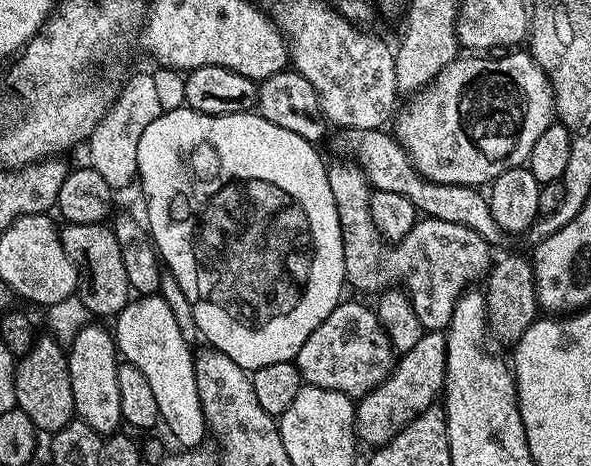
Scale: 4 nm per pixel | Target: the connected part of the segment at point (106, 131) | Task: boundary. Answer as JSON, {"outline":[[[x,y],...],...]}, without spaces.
{"outline":[[[137,73],[126,78],[124,87],[119,91],[106,114],[90,134],[88,164],[95,169],[103,181],[114,191],[120,191],[132,180],[136,180],[138,169],[138,143],[151,122],[163,113],[158,100],[153,74]]]}

